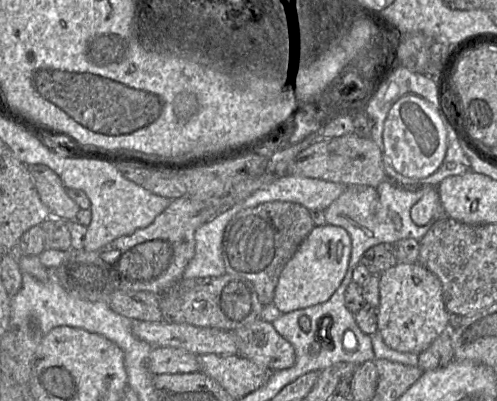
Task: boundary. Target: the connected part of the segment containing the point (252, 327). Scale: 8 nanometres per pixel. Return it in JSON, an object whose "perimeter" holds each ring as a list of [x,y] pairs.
{"perimeter":[[[259,319],[252,324],[245,325],[236,330],[226,330],[234,331],[236,336],[236,341],[238,345],[238,354],[241,357],[244,357],[248,360],[253,361],[254,363],[269,368],[271,370],[283,370],[292,367],[296,362],[296,353],[295,349],[291,343],[284,339],[274,328],[272,323],[266,322],[263,319]]]}

